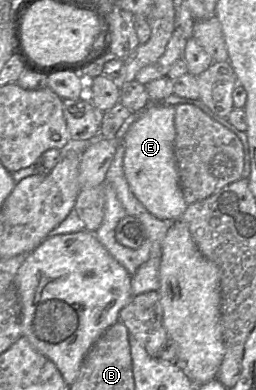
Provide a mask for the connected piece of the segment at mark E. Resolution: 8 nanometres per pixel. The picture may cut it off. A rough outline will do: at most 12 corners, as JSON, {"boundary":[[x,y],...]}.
{"boundary":[[153,106],[122,140],[132,192],[152,215],[188,206],[174,152],[175,106]]}

